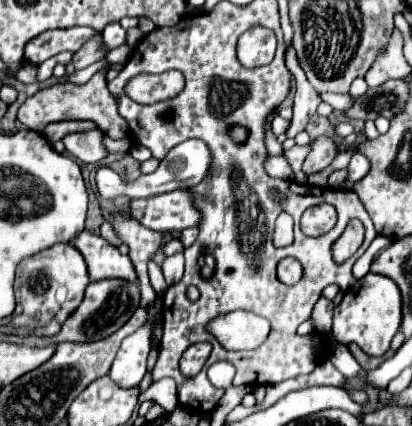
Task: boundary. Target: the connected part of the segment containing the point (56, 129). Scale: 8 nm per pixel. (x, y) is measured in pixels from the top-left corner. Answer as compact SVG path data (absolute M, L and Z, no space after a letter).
M59 121L59 123L49 123L43 131L43 135L55 143L55 141L61 141L65 135L73 133L73 131L87 131L88 129L94 129L97 127L95 123L91 121Z

